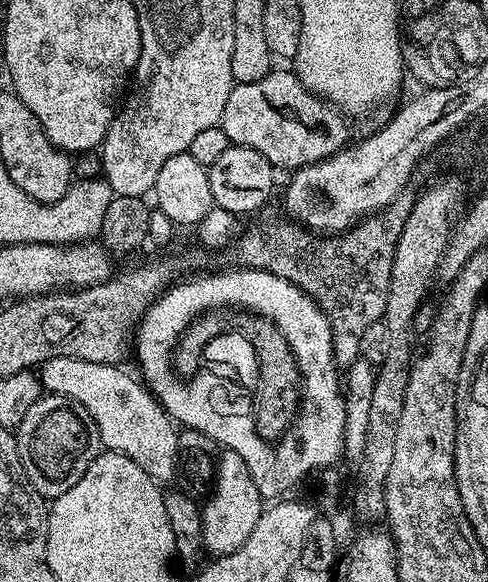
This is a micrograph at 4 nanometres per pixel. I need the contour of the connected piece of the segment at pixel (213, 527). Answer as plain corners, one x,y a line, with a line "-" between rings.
227,450
218,455
217,473
210,494
211,499
207,503
204,501
201,506
203,545
206,553
218,556
237,552
237,548
241,548
241,544
245,544
245,540
249,540
250,532
256,527
258,518
263,514
265,499
260,494
249,468
245,468
245,460
241,456
237,456
235,450

